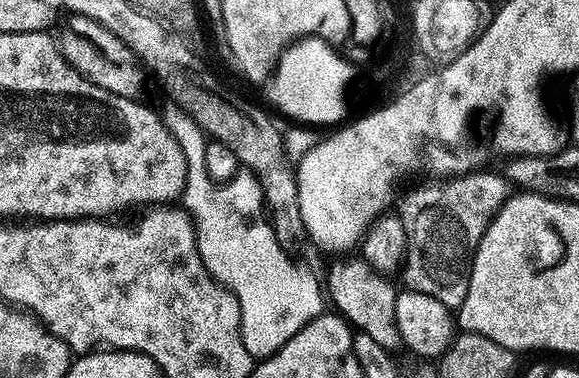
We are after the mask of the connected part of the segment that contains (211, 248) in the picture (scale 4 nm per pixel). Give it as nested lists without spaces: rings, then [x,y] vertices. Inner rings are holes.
[[[169,101],[166,104],[159,114],[171,137],[179,143],[187,163],[183,207],[197,231],[199,257],[214,279],[239,301],[241,336],[247,353],[251,353],[255,361],[266,359],[287,345],[303,325],[322,314],[324,307],[321,306],[327,303],[322,280],[311,268],[296,263],[285,252],[288,251],[286,244],[277,240],[263,206],[257,178],[242,169],[227,182],[217,183],[207,173],[207,164],[203,162],[205,132],[179,109],[177,103]]]

